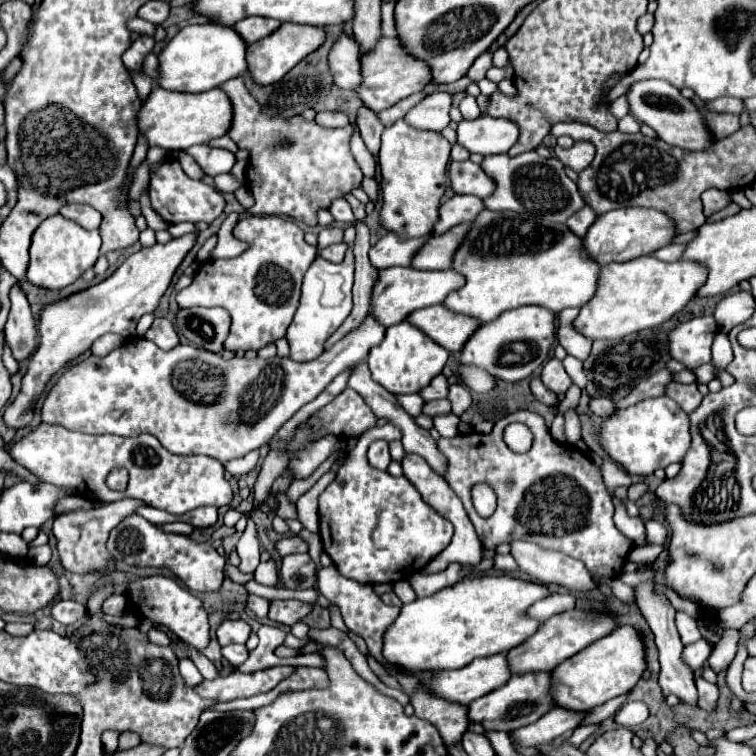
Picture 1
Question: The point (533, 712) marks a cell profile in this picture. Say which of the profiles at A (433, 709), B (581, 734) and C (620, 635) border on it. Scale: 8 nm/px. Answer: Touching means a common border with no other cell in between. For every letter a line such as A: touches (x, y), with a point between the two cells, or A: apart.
A: touches (467, 715)
B: apart
C: touches (548, 690)

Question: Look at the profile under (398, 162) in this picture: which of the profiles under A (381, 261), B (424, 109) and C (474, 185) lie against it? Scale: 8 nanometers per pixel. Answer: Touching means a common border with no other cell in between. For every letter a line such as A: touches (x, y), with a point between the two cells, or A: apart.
A: touches (405, 239)
B: touches (419, 129)
C: touches (447, 174)

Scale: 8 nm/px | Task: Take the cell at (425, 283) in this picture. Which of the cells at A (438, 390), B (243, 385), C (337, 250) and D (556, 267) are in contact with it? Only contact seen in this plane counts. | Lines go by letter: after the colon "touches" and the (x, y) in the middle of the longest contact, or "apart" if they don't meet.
A: apart
B: touches (376, 321)
C: apart
D: touches (457, 288)

